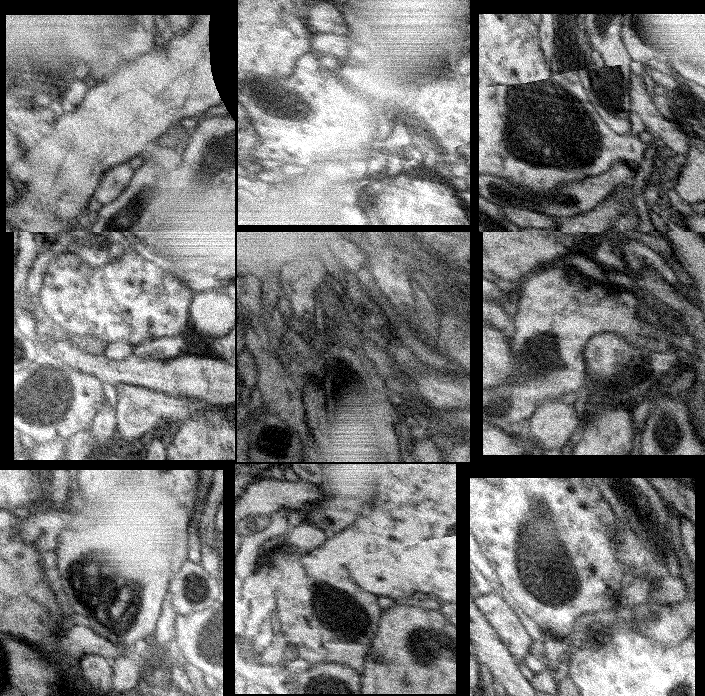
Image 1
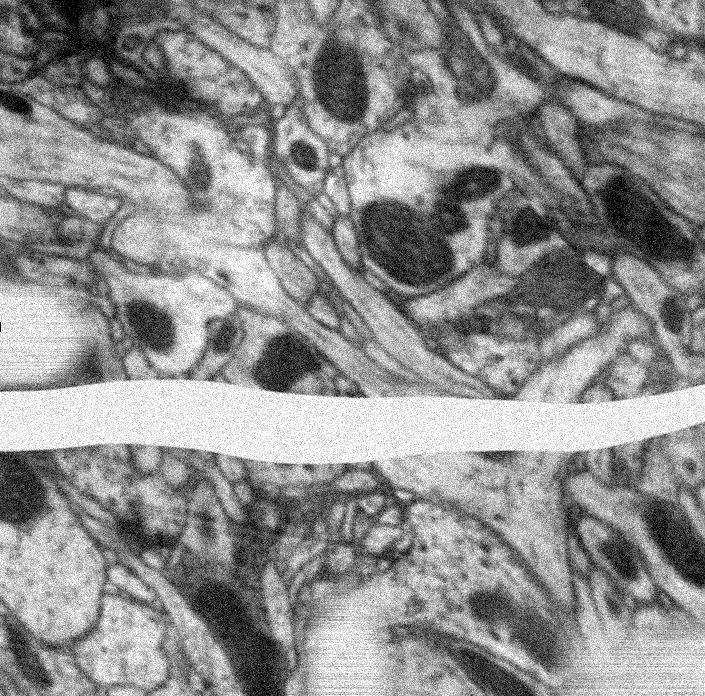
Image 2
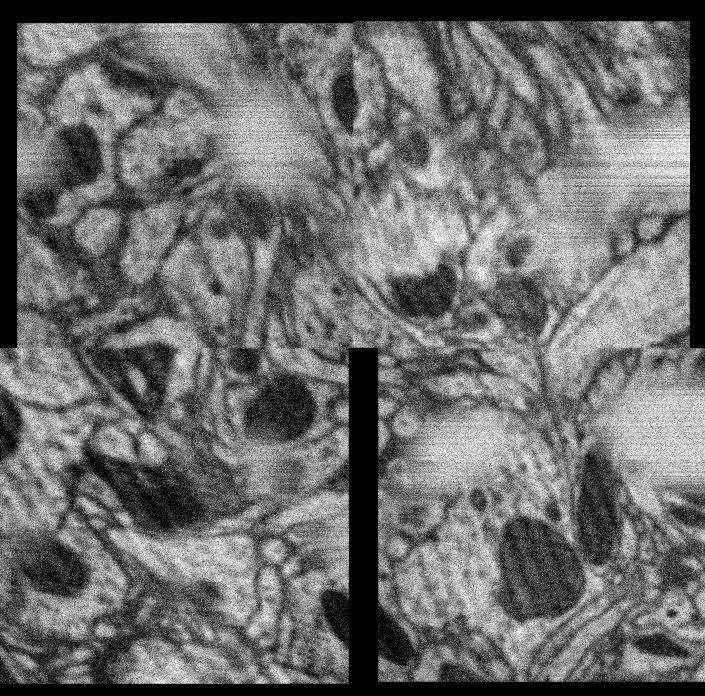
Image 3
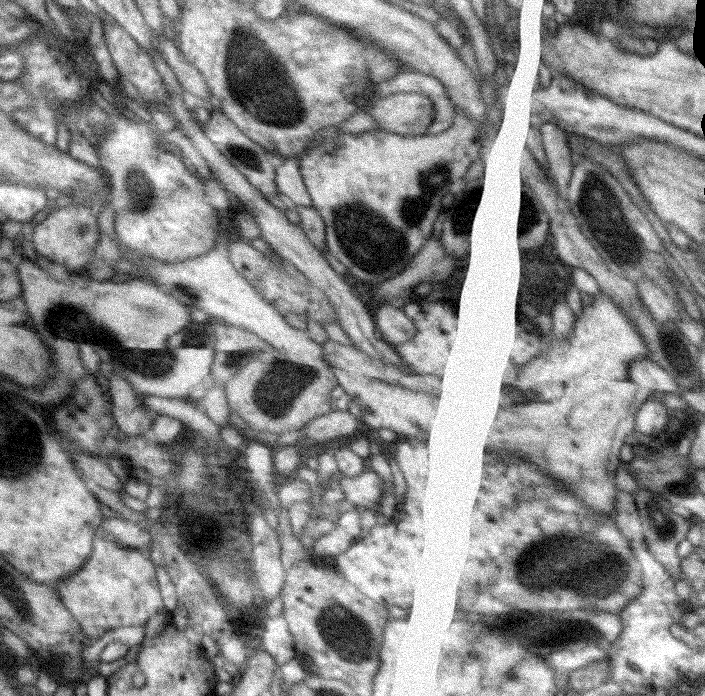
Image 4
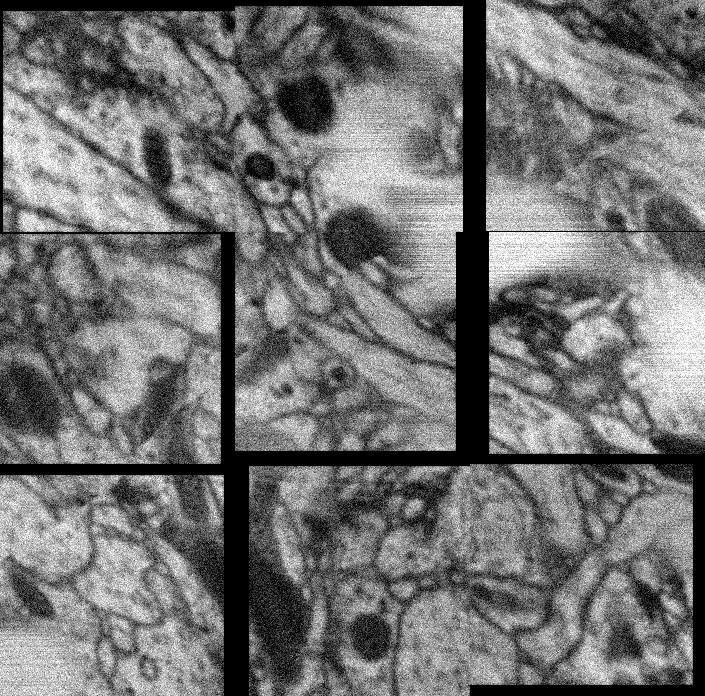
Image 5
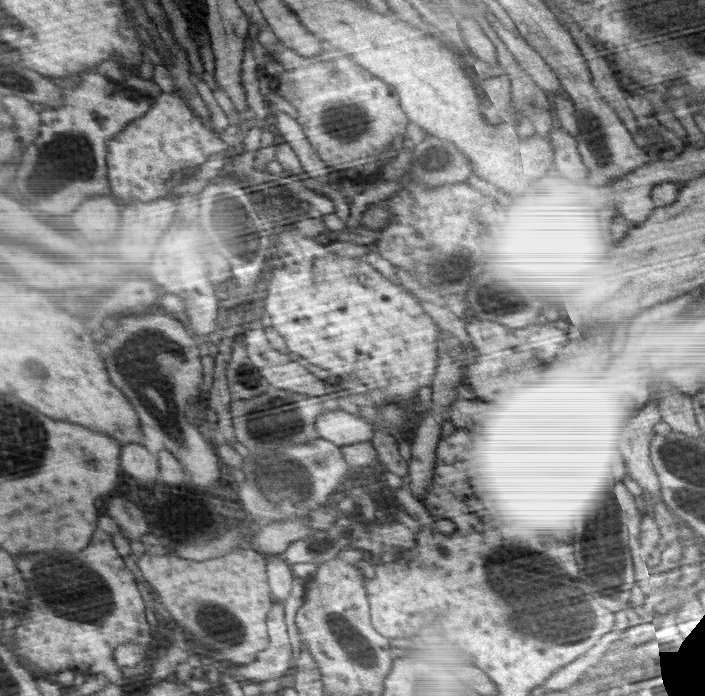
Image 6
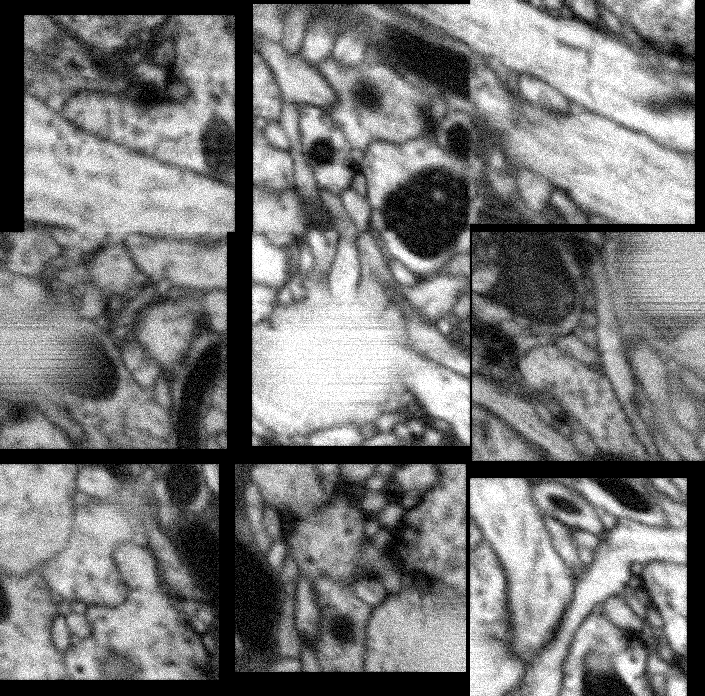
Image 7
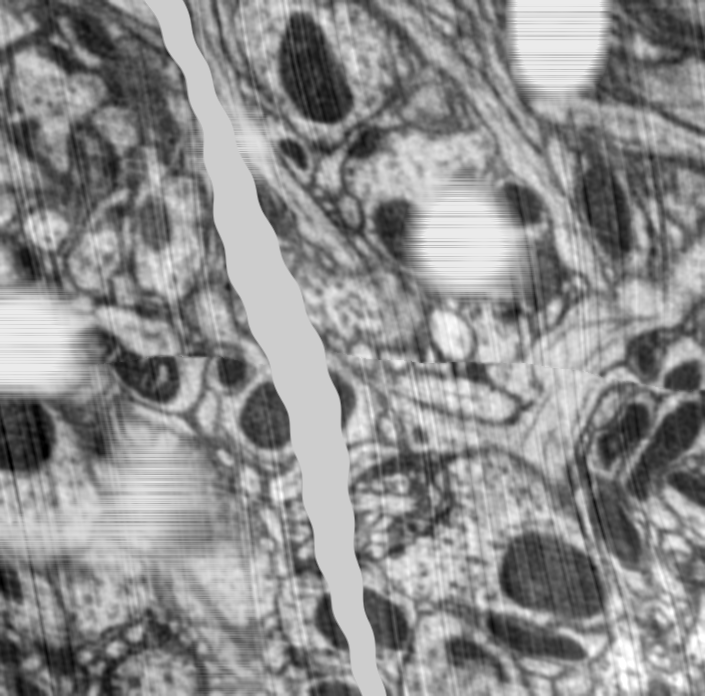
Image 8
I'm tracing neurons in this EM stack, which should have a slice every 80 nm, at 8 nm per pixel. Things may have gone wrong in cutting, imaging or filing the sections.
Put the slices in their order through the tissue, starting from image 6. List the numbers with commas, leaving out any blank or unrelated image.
6, 3, 1, 8, 4, 2, 5, 7

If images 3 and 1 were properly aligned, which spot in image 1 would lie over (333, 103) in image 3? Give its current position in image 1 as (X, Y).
(519, 573)

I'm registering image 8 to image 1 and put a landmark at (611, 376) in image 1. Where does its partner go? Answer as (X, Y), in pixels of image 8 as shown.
(98, 174)

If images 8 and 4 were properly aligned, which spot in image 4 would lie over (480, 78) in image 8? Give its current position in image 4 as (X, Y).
(473, 79)

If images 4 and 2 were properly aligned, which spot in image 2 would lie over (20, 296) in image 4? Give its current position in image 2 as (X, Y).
(101, 287)

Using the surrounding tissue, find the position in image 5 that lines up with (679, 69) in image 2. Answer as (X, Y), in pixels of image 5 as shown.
(694, 90)

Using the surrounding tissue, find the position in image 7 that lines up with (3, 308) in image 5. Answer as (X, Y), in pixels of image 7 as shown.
(56, 298)

